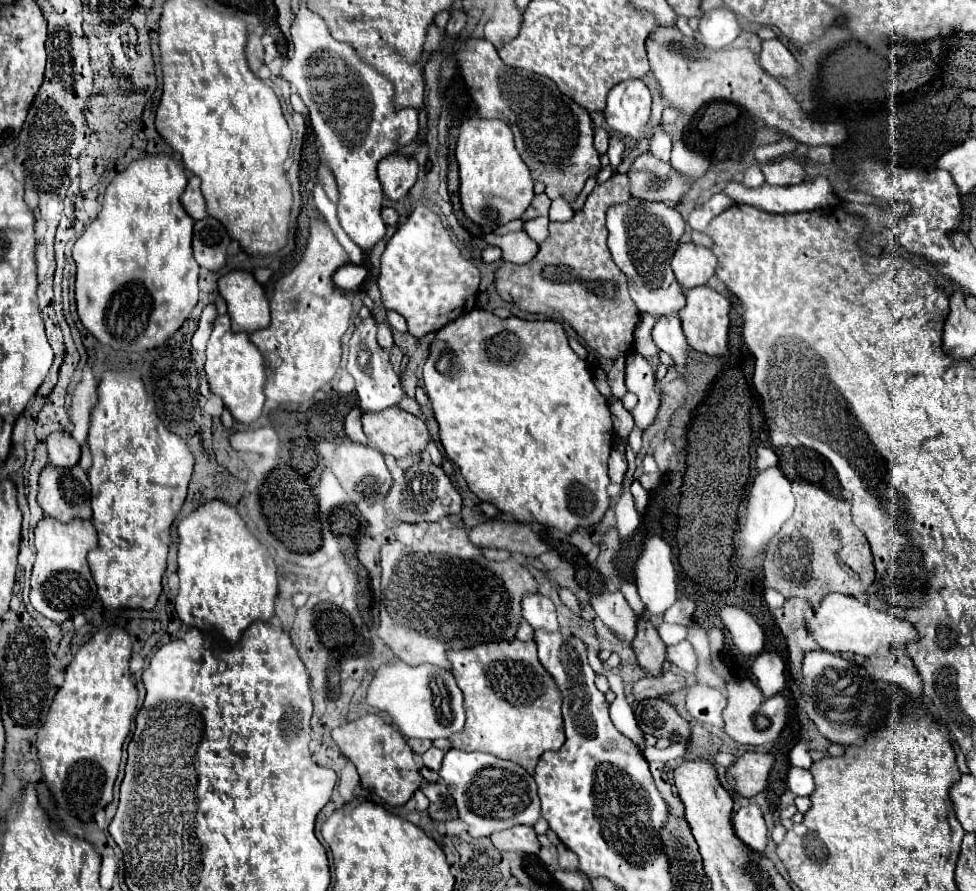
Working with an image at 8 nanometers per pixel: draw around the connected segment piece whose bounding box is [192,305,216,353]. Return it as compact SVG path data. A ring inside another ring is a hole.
M206 305L204 311L202 311L202 315L200 315L198 329L196 329L194 337L192 337L192 347L194 347L198 353L204 353L204 349L206 349L206 341L208 341L208 337L210 337L214 319L216 319L216 307L214 307L214 305Z

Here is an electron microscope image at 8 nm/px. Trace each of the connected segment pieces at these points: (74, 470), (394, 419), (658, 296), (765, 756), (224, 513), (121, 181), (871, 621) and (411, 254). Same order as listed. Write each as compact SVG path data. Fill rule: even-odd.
M46 465L38 481L38 505L42 511L58 521L74 517L90 519L90 483L80 465L54 467Z
M398 405L384 411L362 413L362 425L368 445L394 455L396 459L424 451L430 439L426 423L402 411Z
M630 197L626 203L618 203L612 205L606 213L606 227L608 227L608 249L612 253L614 263L622 269L622 273L628 277L628 291L632 301L636 303L638 311L642 313L650 313L654 317L662 317L662 315L674 315L684 307L684 293L682 287L678 285L672 269L670 269L670 259L678 247L678 241L684 233L684 219L682 215L668 207L666 203L660 201L642 201L642 199L634 199Z
M744 753L726 769L726 779L738 795L754 797L766 789L772 765L770 753Z
M208 501L178 525L178 577L180 591L176 613L186 627L220 635L230 645L254 621L270 621L278 595L276 565L268 549L246 529L234 507L222 501Z
M146 155L138 161L134 161L130 167L126 167L124 171L120 171L112 183L106 187L104 193L104 203L102 203L102 211L98 213L96 221L92 221L88 225L88 229L82 233L82 237L74 243L72 247L72 259L76 261L76 311L78 317L82 321L82 325L102 343L108 345L116 351L146 351L146 349L156 349L162 347L180 327L182 323L188 319L190 311L196 307L198 303L198 263L194 263L192 251L190 251L190 243L192 243L192 227L194 221L186 215L186 211L180 205L180 195L186 189L186 175L184 175L184 167L180 163L180 157L176 155Z
M832 593L822 599L814 615L806 621L806 629L814 637L814 641L820 645L820 649L830 653L852 651L862 657L870 657L880 649L886 649L898 643L906 645L918 639L918 633L914 631L914 627L910 627L910 623L894 619L882 611L876 611L874 607L868 607L866 603L850 595L840 595L840 593Z
M418 205L412 215L398 227L382 253L378 287L386 309L398 311L414 337L442 329L446 323L470 313L476 307L480 271L466 261L450 241L438 215Z

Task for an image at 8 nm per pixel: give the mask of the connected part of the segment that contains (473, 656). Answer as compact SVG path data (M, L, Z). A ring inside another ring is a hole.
M502 641L502 643L480 643L476 647L466 647L460 651L450 651L448 661L452 665L452 675L460 691L464 693L466 725L460 733L452 735L450 747L462 751L482 751L496 757L508 759L524 767L528 773L534 771L540 755L550 749L558 749L564 743L564 723L562 723L562 693L550 673L542 667L536 655L534 641Z

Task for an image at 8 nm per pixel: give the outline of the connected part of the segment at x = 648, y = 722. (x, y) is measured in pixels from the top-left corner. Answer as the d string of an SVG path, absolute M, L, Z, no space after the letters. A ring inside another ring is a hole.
M644 699L638 703L634 715L636 715L640 729L648 735L654 735L656 739L660 737L666 737L666 739L678 737L678 741L692 739L690 723L682 719L668 701Z

